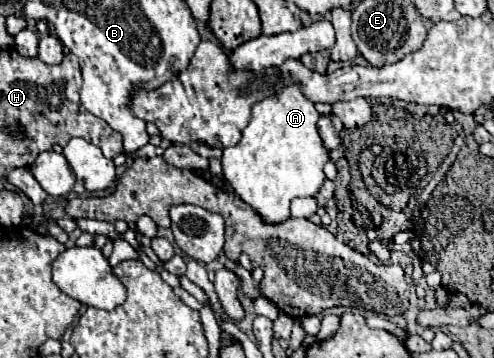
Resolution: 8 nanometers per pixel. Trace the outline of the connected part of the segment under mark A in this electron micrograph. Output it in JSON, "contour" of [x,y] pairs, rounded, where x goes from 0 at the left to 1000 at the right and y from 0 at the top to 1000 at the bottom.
{"contour":[[[587,237],[587,243],[575,243],[567,265],[547,265],[543,277],[518,288],[510,299],[510,338],[490,366],[486,399],[474,416],[470,411],[453,416],[449,483],[457,506],[470,517],[474,539],[526,601],[534,623],[583,617],[591,606],[587,601],[591,556],[636,550],[648,534],[660,500],[652,466],[664,450],[664,422],[652,405],[652,388],[640,360],[640,338],[644,338],[644,310],[636,288],[623,282],[599,237]]]}

